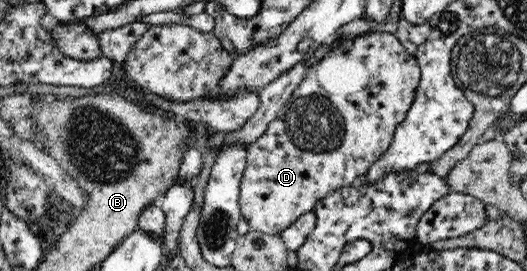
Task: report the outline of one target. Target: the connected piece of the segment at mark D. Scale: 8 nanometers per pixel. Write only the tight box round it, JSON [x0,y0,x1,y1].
[238,32,421,235]

